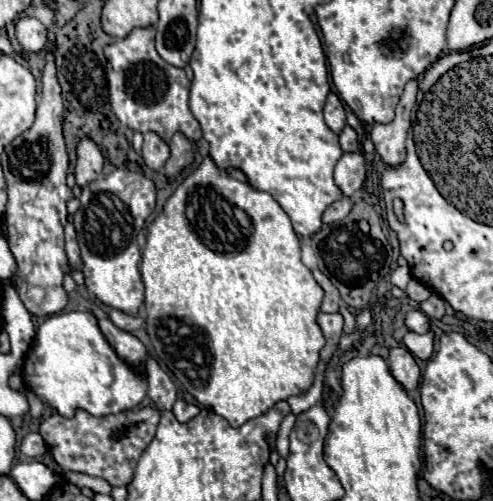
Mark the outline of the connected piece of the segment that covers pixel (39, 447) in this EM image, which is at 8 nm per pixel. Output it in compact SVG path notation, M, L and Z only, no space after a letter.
M29 432L23 442L21 442L21 452L29 458L39 458L47 452L47 446L45 446L45 440L39 432Z

